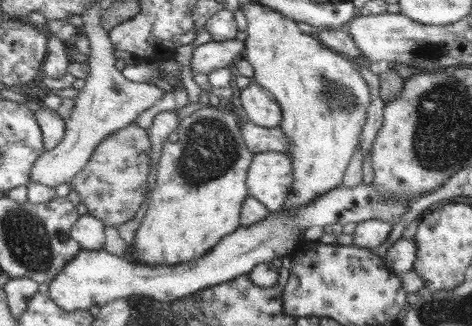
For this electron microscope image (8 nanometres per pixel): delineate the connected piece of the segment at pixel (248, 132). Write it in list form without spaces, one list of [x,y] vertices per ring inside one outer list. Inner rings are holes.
[[[240,122],[241,136],[245,140],[245,146],[253,154],[275,151],[289,154],[289,140],[283,134],[283,130],[278,126],[275,128],[265,128],[257,126],[252,122]]]

